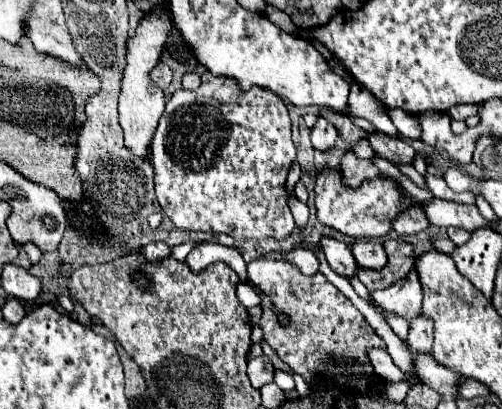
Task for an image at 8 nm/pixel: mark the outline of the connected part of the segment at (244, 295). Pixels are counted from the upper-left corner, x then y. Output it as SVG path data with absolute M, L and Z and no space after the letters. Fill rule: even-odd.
M240 283L240 285L238 285L238 299L240 299L248 309L260 305L260 297L258 297L256 291L254 291L250 285L246 285L246 283Z

